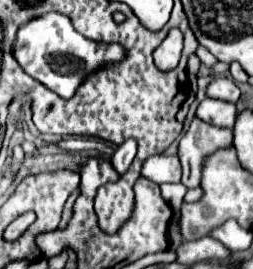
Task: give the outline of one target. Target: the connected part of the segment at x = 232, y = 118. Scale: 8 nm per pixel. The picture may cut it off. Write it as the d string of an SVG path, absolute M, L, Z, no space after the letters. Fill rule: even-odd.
M204 98L198 106L198 118L214 124L214 126L222 126L222 128L234 128L236 122L236 106L230 102L222 102L222 100L214 100L214 98Z

